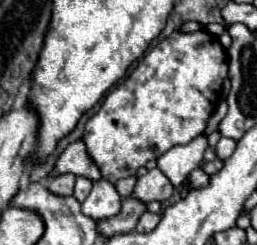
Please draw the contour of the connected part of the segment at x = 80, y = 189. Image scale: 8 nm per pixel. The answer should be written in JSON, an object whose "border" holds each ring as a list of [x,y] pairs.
{"border":[[[78,177],[76,179],[76,185],[74,185],[74,197],[82,203],[88,197],[90,189],[92,189],[92,181],[86,181],[84,177]]]}

